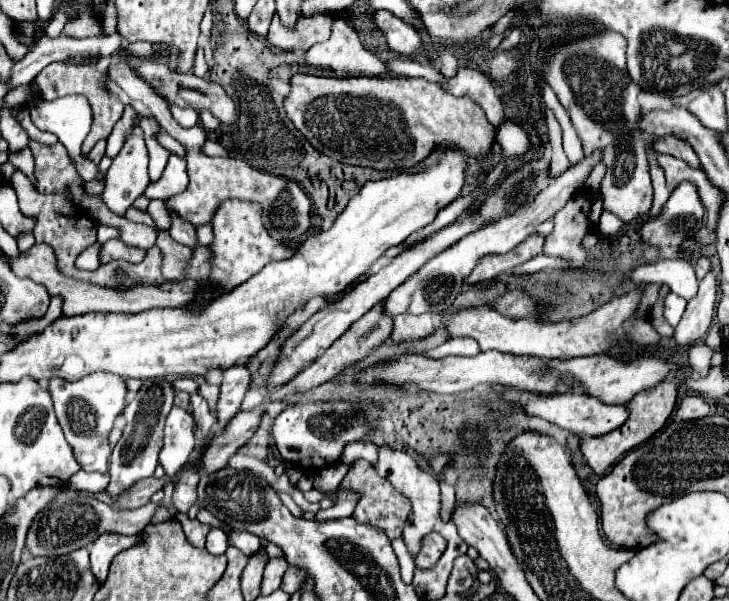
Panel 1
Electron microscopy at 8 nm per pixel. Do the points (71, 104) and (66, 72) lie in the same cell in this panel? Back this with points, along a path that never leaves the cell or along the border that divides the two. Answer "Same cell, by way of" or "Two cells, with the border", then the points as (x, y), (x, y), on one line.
Two cells, with the border (38, 96), (46, 101), (53, 101), (54, 99), (71, 94), (82, 94), (88, 98), (92, 112), (91, 131), (84, 135), (83, 142)

